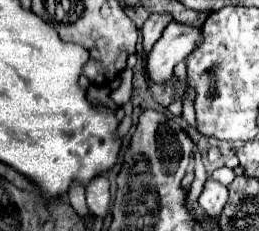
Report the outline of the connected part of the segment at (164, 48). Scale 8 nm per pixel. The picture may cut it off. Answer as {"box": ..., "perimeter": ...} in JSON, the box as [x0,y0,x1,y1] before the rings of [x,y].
{"box":[145,21,201,85],"perimeter":[[[171,21],[147,55],[145,71],[149,75],[149,81],[155,85],[165,85],[173,77],[173,67],[183,61],[189,51],[193,51],[193,47],[197,47],[197,39],[201,39],[201,29]]]}

